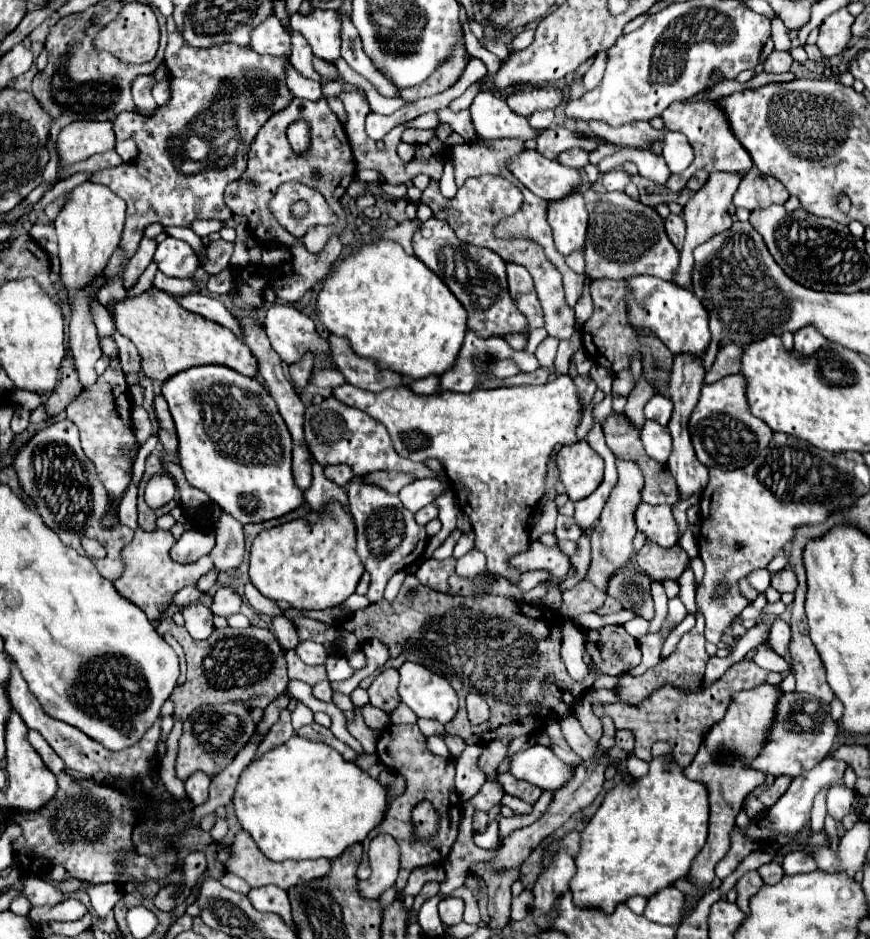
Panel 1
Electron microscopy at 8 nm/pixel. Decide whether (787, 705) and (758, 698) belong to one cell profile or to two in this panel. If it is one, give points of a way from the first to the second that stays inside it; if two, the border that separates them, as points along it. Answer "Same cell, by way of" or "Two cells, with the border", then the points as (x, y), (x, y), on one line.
Two cells, with the border (758, 754), (761, 752), (764, 742), (766, 742), (768, 732), (770, 731), (772, 724), (774, 723), (776, 700), (779, 700), (781, 694)

